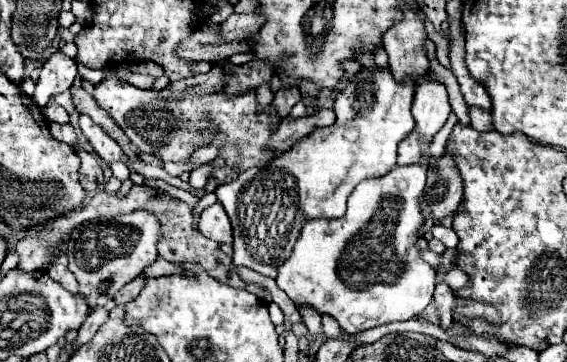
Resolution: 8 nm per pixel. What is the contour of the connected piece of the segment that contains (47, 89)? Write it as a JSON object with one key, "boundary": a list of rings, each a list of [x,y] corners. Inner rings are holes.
{"boundary":[[[54,51],[42,67],[40,81],[36,83],[36,91],[32,95],[34,103],[44,107],[52,95],[68,91],[76,75],[78,75],[76,61],[62,51]]]}

